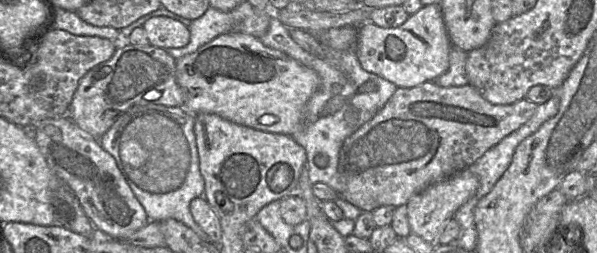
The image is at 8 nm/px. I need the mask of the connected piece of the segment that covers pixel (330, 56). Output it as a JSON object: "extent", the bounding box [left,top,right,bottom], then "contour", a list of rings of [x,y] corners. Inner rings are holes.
{"extent":[260,16,398,195],"contour":[[[275,16],[270,21],[268,32],[260,40],[267,47],[287,54],[319,75],[320,85],[305,106],[301,129],[295,131],[291,137],[305,149],[308,174],[309,167],[311,167],[312,184],[325,183],[339,195],[344,191],[344,184],[340,181],[337,171],[339,151],[343,142],[363,124],[371,120],[398,87],[394,83],[364,70],[354,49],[338,51],[324,47],[326,48],[325,58],[308,53],[291,38],[290,29]],[[368,80],[375,82],[375,91],[362,91],[362,85]],[[317,155],[327,156],[328,163],[324,168],[315,164],[314,158]]]}

